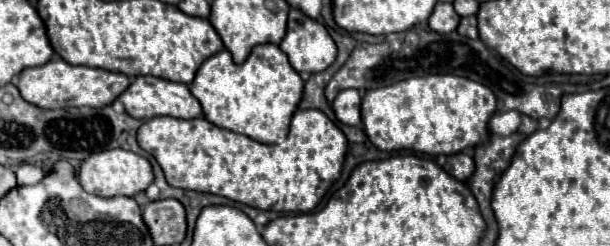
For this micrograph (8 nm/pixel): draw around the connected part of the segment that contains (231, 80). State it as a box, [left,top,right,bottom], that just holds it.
[189,44,305,144]

